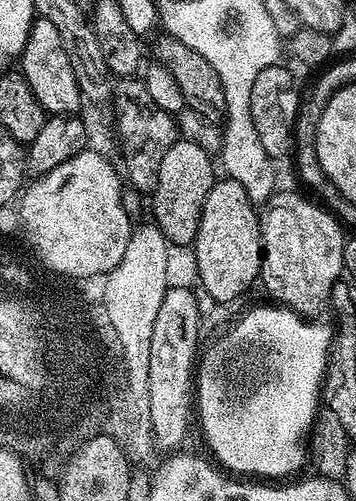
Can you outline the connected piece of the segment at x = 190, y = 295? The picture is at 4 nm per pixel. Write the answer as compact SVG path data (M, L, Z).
M170 285L161 306L155 309L153 342L149 342L145 386L149 390L150 417L154 443L161 449L175 450L187 436L187 427L193 424L193 373L197 368L199 341L196 327L200 312L196 291L185 286Z

